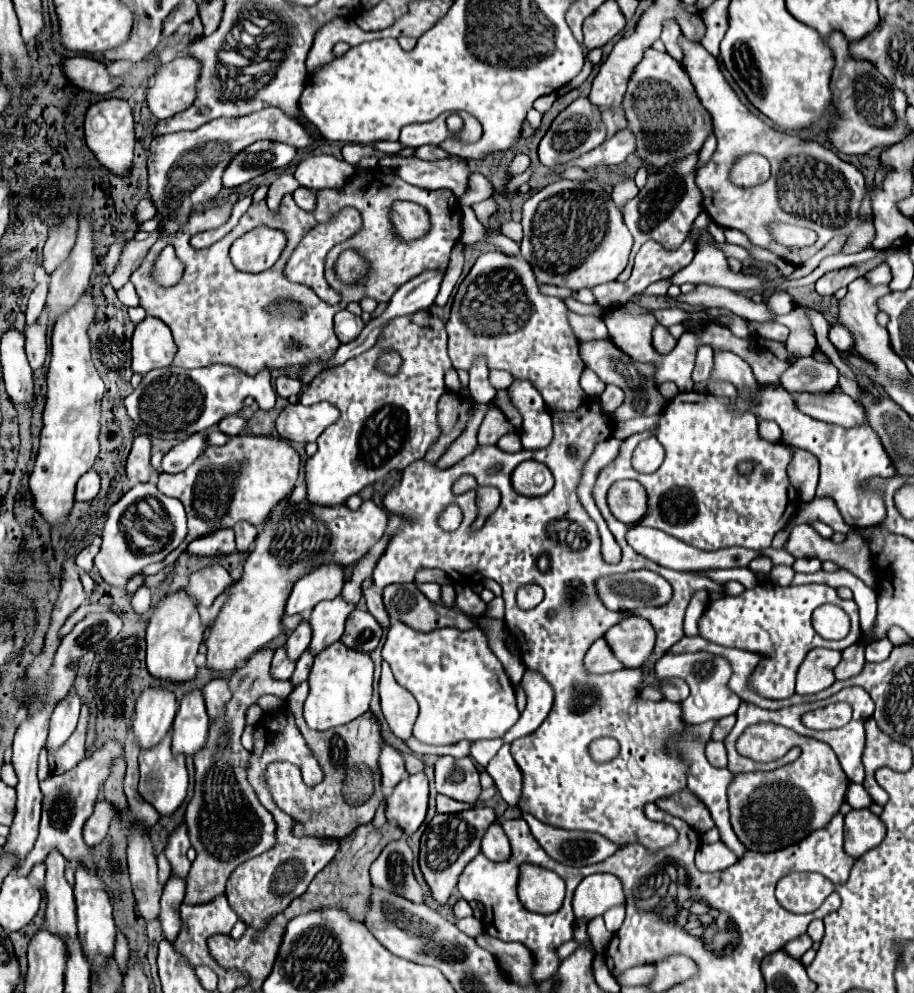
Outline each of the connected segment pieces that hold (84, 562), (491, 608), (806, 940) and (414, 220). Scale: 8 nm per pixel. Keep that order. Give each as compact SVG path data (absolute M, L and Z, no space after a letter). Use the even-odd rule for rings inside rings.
M96 542L96 544L86 546L82 552L78 552L78 554L76 554L76 564L78 564L82 570L90 572L90 570L92 570L92 566L94 566L94 556L96 556L96 550L98 550L98 548L100 548L100 546L98 546L98 542Z
M495 597L487 606L490 618L503 619L505 607L502 597Z
M804 934L804 936L798 936L796 940L790 940L790 942L784 946L784 950L786 950L792 958L802 958L802 954L804 954L810 946L812 946L812 938L810 938L808 934Z
M404 200L392 204L390 224L394 228L396 238L402 242L424 238L428 234L428 228L432 226L428 212L420 204L404 202Z

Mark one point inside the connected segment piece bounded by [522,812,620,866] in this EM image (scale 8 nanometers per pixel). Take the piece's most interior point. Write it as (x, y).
(571, 847)

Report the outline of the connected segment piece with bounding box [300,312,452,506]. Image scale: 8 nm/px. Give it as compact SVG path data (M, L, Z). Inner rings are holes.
M414 312L412 316L402 316L402 318L398 318L398 320L392 320L392 322L388 324L388 328L384 330L384 334L378 338L378 342L374 344L374 348L370 348L368 352L364 352L364 354L360 354L360 356L356 356L356 358L344 362L342 366L338 366L338 368L334 368L334 370L328 370L328 372L318 374L318 376L302 390L302 394L300 394L300 404L330 402L332 406L336 406L336 408L340 410L340 420L336 420L336 424L332 424L332 426L316 440L316 442L318 442L318 452L316 452L312 458L308 458L308 462L306 462L308 500L314 502L314 504L322 504L322 506L344 504L348 496L358 494L364 486L374 484L374 482L378 482L378 480L384 480L384 476L386 476L390 470L404 470L404 468L406 468L408 464L412 464L414 460L420 460L420 458L428 452L428 448L440 438L440 426L438 426L436 416L438 416L438 400L440 400L440 396L446 392L444 374L446 374L448 370L452 370L452 362L450 362L450 358L448 358L448 354L446 354L446 328L444 328L444 322L442 322L436 314L432 314L432 312ZM384 350L396 350L396 352L402 356L402 360L404 360L402 366L400 366L400 372L398 372L396 376L388 376L388 374L378 372L378 370L374 368L374 364L376 364L380 352L384 352Z

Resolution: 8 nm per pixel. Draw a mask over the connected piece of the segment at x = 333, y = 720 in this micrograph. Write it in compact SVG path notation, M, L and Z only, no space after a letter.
M336 642L324 648L310 670L308 684L310 694L304 702L304 720L312 730L324 732L328 728L336 728L342 724L352 722L360 714L370 708L372 698L372 676L374 676L374 662L368 654L356 652L352 648L344 648L342 642Z

